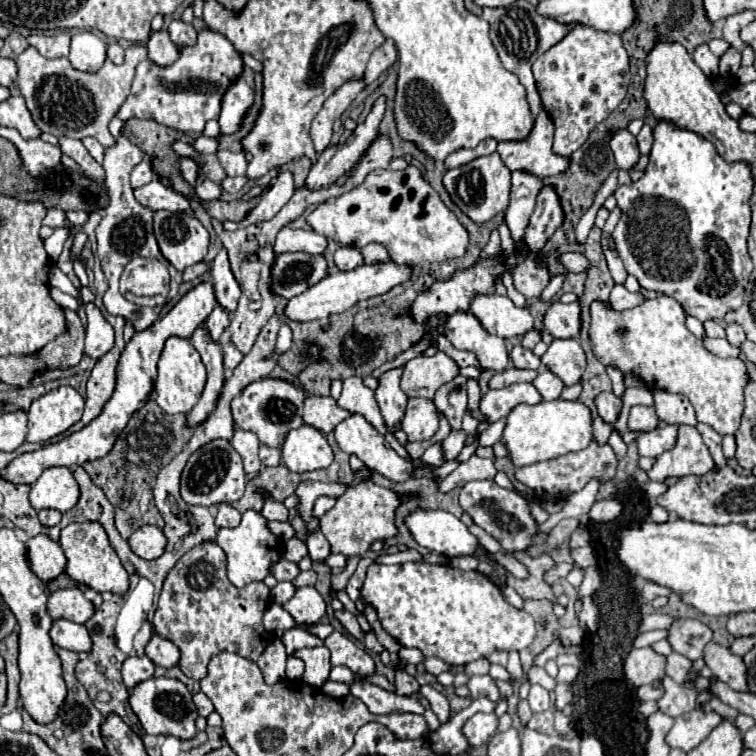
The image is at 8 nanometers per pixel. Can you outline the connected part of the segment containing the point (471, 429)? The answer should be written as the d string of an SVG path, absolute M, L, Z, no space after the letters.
M466 411L466 415L464 415L464 423L462 423L462 429L464 429L464 431L466 431L466 435L468 435L466 445L474 441L474 435L476 435L476 425L478 425L478 419L476 419L476 417L472 417L472 413L470 413L470 411Z

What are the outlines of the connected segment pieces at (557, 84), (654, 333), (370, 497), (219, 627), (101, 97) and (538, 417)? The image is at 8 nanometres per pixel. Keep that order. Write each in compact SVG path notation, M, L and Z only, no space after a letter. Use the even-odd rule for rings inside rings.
M574 25L568 35L556 43L552 49L542 53L534 65L534 79L536 79L536 89L540 93L542 105L546 113L552 117L556 125L556 135L554 135L554 153L570 157L584 141L588 139L590 131L604 121L624 99L628 83L630 83L630 65L628 65L628 53L622 47L620 35L606 33L606 31L596 31L586 25Z
M658 295L656 299L646 299L640 307L622 313L612 311L606 303L594 301L590 313L590 343L600 363L616 365L622 373L634 371L648 389L686 395L696 409L698 421L710 425L720 435L734 435L738 431L744 411L742 391L748 381L746 365L740 359L720 359L712 355L702 341L684 327L686 313L676 299ZM620 327L626 329L624 335L618 333Z
M360 481L358 485L348 487L346 493L338 497L336 505L320 517L320 527L330 543L330 551L342 553L346 557L362 555L368 551L372 541L376 539L384 541L394 537L398 533L394 527L394 511L398 505L400 505L398 493L378 487L372 481Z
M206 541L180 557L164 579L154 615L156 635L170 639L180 649L178 667L190 679L202 679L212 655L232 651L256 661L272 635L262 625L262 613L270 605L270 589L262 583L250 583L236 589L226 577L226 555L214 543Z
M132 45L126 49L126 59L122 65L106 61L98 73L84 73L70 65L66 57L46 59L36 49L26 49L18 59L18 85L32 113L34 123L42 133L52 133L56 137L82 139L86 135L96 137L104 149L112 147L116 139L108 131L110 121L110 101L124 101L130 95L130 85L134 79L136 65L146 59L146 47Z
M542 401L538 405L520 403L506 417L502 443L508 449L508 457L516 467L532 465L546 459L556 459L570 451L582 451L592 441L592 417L590 409L580 401Z

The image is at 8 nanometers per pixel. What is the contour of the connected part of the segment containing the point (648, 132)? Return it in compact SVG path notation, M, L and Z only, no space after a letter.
M646 117L642 131L636 135L636 141L638 141L638 147L640 147L642 155L650 153L650 147L652 147L652 141L654 141L654 137L652 137L652 123L654 123L654 119Z

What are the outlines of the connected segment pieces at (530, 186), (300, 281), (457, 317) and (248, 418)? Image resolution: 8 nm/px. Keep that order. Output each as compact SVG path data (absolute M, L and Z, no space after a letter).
M514 171L512 173L512 191L510 191L510 205L506 209L506 225L512 233L512 239L516 243L516 253L520 257L534 257L538 261L538 255L528 249L524 243L524 231L528 227L528 219L536 207L536 197L542 189L542 181L534 175Z
M282 253L276 257L270 273L270 289L284 299L304 293L328 275L324 255L310 253Z
M458 311L448 317L442 333L456 349L464 349L476 355L480 369L504 371L508 365L508 349L502 337L490 335L482 329L472 313Z
M264 377L256 383L250 383L244 387L234 399L232 399L232 417L234 423L246 431L252 431L260 443L268 447L282 447L286 435L290 429L300 427L302 421L302 405L304 405L306 393L294 387L288 381Z

